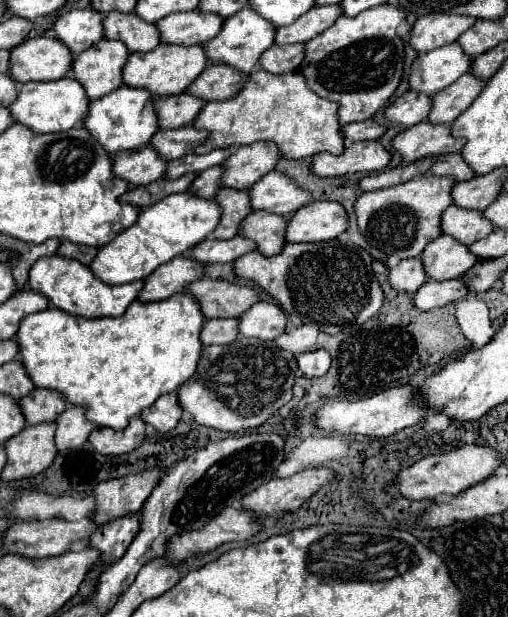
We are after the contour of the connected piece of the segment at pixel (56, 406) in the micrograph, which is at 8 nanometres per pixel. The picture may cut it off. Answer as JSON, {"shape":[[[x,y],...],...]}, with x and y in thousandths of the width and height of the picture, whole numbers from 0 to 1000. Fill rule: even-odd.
{"shape":[[[65,630],[33,653],[41,660],[53,689],[100,686],[128,663],[128,650],[120,647],[120,640],[112,640],[112,634],[89,634],[89,630]]]}

